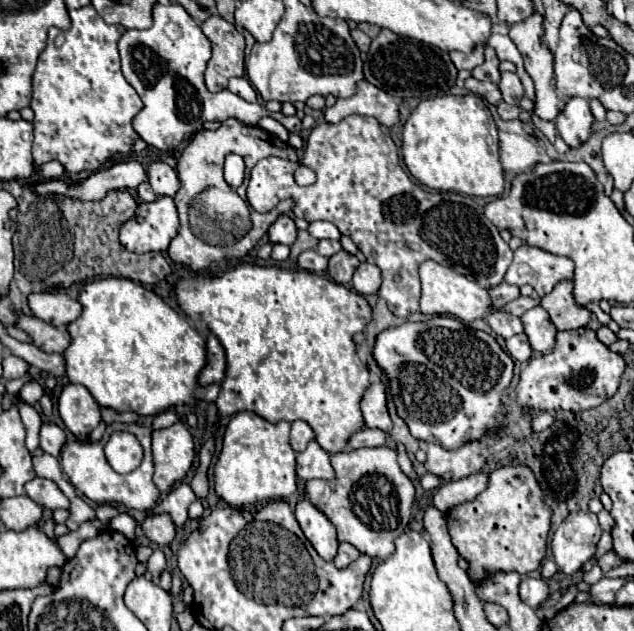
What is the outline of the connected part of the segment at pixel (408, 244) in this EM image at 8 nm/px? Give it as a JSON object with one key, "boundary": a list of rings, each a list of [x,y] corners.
{"boundary":[[[347,116],[339,124],[319,124],[311,130],[307,138],[307,148],[301,164],[309,166],[317,174],[313,186],[297,186],[293,172],[297,166],[281,158],[263,158],[255,164],[251,172],[251,182],[247,188],[247,200],[257,212],[273,210],[281,200],[291,198],[295,202],[293,214],[307,222],[327,220],[339,228],[341,234],[349,236],[357,248],[365,254],[367,262],[377,264],[383,272],[383,284],[379,288],[379,298],[383,298],[389,310],[405,318],[419,310],[421,282],[419,282],[419,264],[425,260],[435,260],[453,268],[455,272],[477,282],[481,288],[493,288],[503,282],[503,276],[513,260],[513,252],[507,242],[499,236],[499,230],[487,220],[483,208],[469,196],[455,192],[437,192],[425,190],[419,184],[411,182],[407,172],[399,162],[399,150],[389,134],[385,134],[377,120],[369,116]]]}

